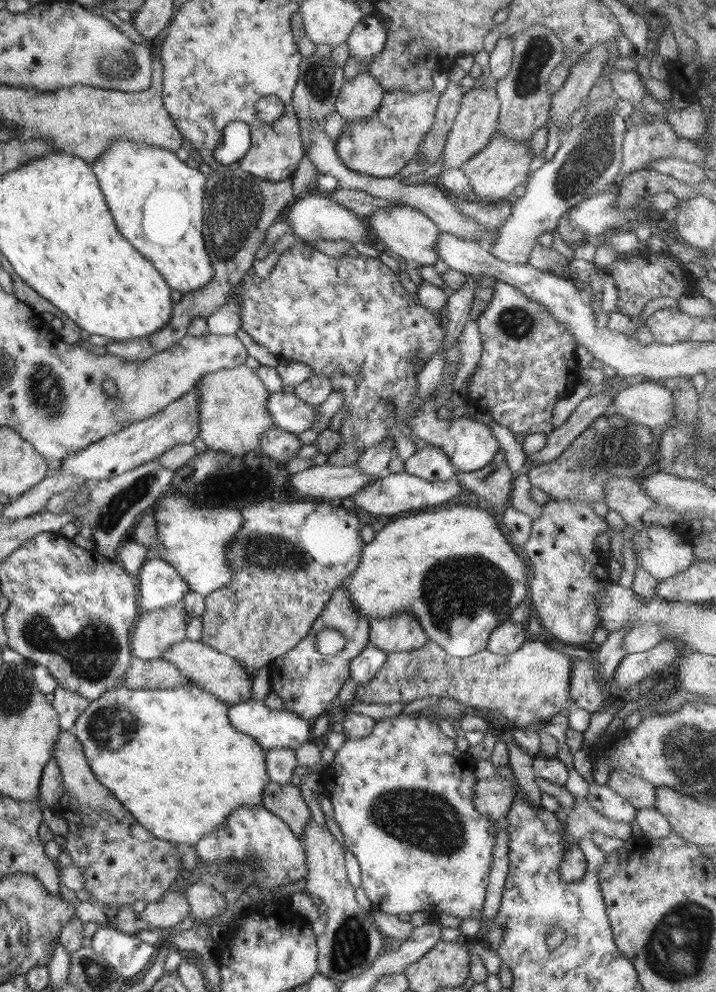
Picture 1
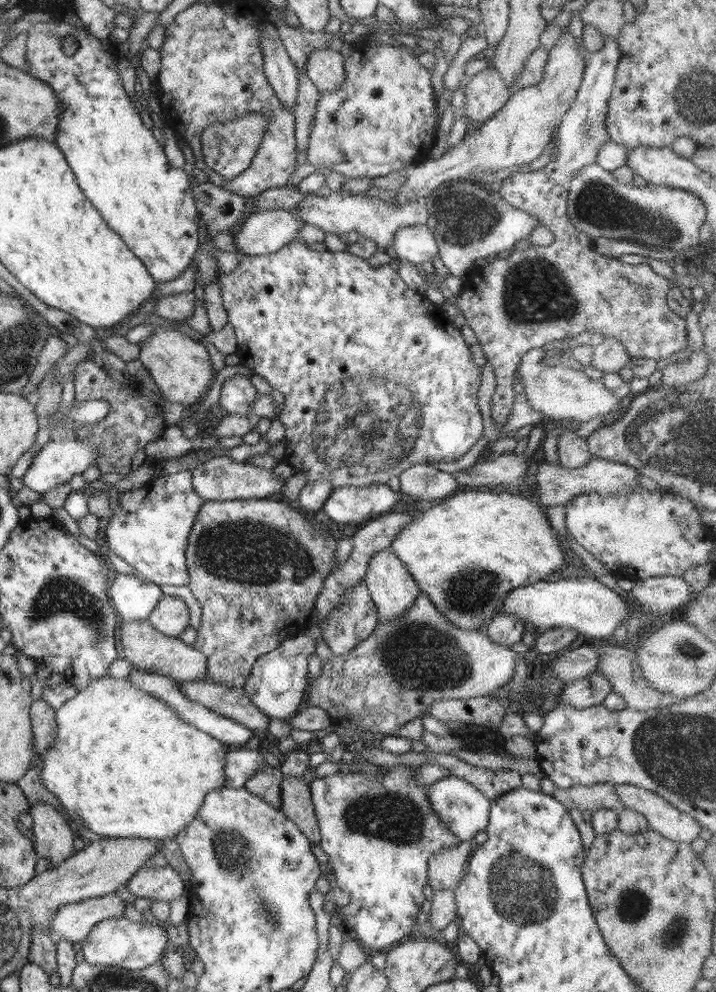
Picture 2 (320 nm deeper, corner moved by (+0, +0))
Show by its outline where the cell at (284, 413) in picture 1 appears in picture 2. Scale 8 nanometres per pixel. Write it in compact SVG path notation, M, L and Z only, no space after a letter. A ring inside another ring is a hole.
M242 375L228 378L220 390L219 404L228 413L239 415L252 414L251 406L253 400L260 395L250 379Z

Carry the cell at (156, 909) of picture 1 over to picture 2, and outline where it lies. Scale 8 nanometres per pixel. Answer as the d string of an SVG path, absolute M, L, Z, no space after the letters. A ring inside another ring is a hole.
M118 893L68 903L58 908L52 918L51 934L55 939L76 943L88 936L88 931L102 920L124 918L126 903Z

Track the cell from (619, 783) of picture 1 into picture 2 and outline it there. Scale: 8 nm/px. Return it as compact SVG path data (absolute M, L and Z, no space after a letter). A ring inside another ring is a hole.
M597 783L592 786L576 786L574 788L556 788L552 794L558 803L568 810L578 809L580 812L605 809L617 814L622 813L624 807L620 803L620 796L616 795L614 786L610 783Z

